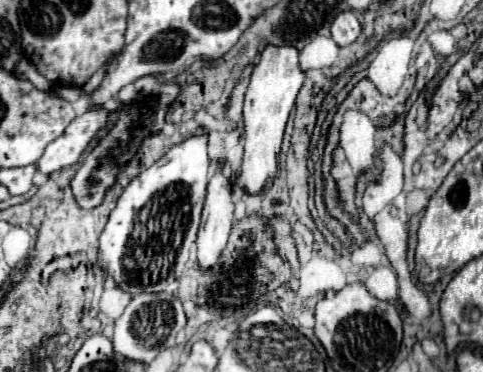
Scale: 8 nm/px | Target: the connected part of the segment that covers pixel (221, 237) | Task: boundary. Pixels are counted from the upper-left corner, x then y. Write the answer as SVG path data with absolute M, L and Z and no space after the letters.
M217 165L215 177L211 177L209 185L207 185L207 197L205 197L205 205L203 205L203 213L201 213L201 225L199 225L199 235L197 235L197 267L199 271L209 271L211 267L217 265L225 243L229 239L231 233L231 221L233 221L233 191L227 185L223 173L221 173L223 165Z

